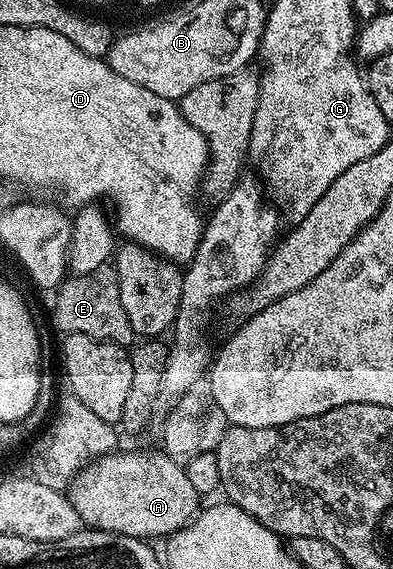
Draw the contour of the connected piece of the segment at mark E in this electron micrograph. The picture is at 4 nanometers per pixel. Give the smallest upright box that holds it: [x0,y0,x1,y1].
[52,263,135,347]

